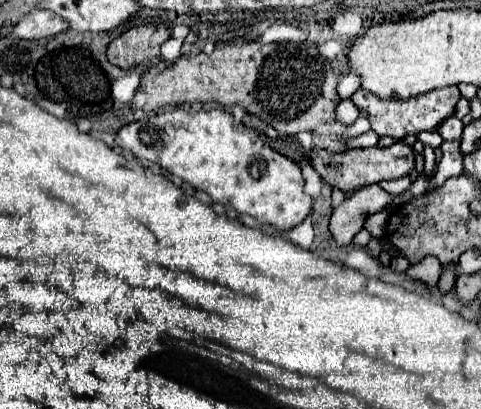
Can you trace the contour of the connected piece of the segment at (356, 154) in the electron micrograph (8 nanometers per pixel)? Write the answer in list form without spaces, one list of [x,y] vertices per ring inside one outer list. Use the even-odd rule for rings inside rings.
[[[397,142],[389,148],[379,148],[379,146],[371,146],[371,148],[353,148],[347,152],[327,152],[321,148],[309,150],[307,160],[311,164],[311,168],[331,186],[337,186],[343,192],[353,192],[357,188],[363,188],[367,184],[375,184],[381,180],[389,180],[389,178],[401,178],[405,174],[409,174],[413,170],[415,164],[415,154],[409,146]]]

